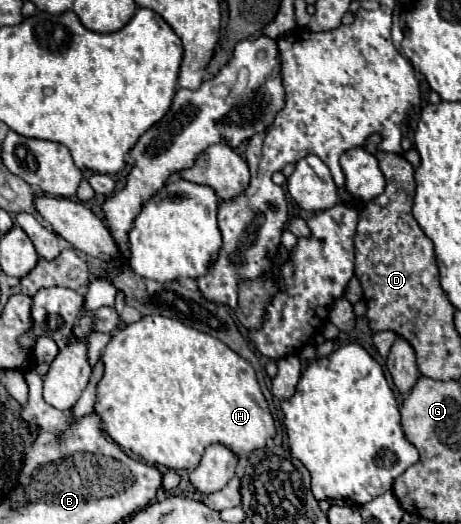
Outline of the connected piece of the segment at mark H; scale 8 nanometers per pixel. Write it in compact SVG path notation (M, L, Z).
M149 315L127 325L123 331L113 333L103 351L103 363L105 375L97 387L95 411L101 415L111 439L125 451L145 459L149 465L161 465L173 471L193 471L205 447L213 443L225 445L237 459L247 459L251 451L263 449L267 439L277 435L255 369L219 339L191 329L181 321Z

